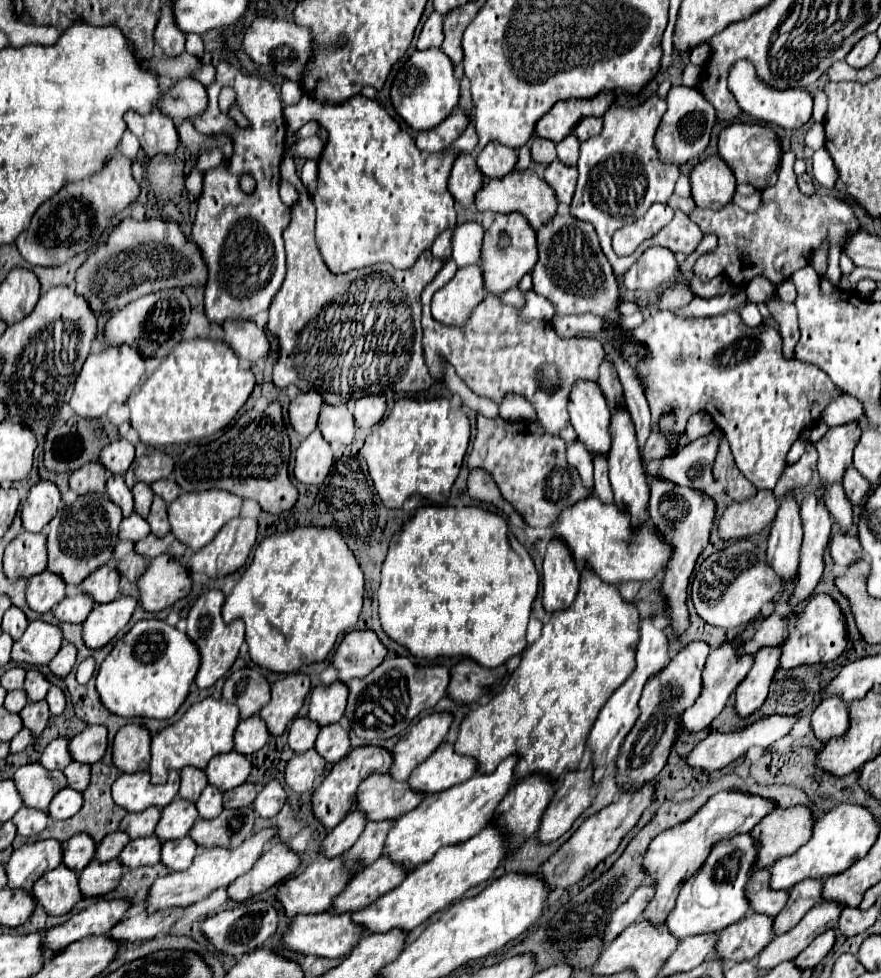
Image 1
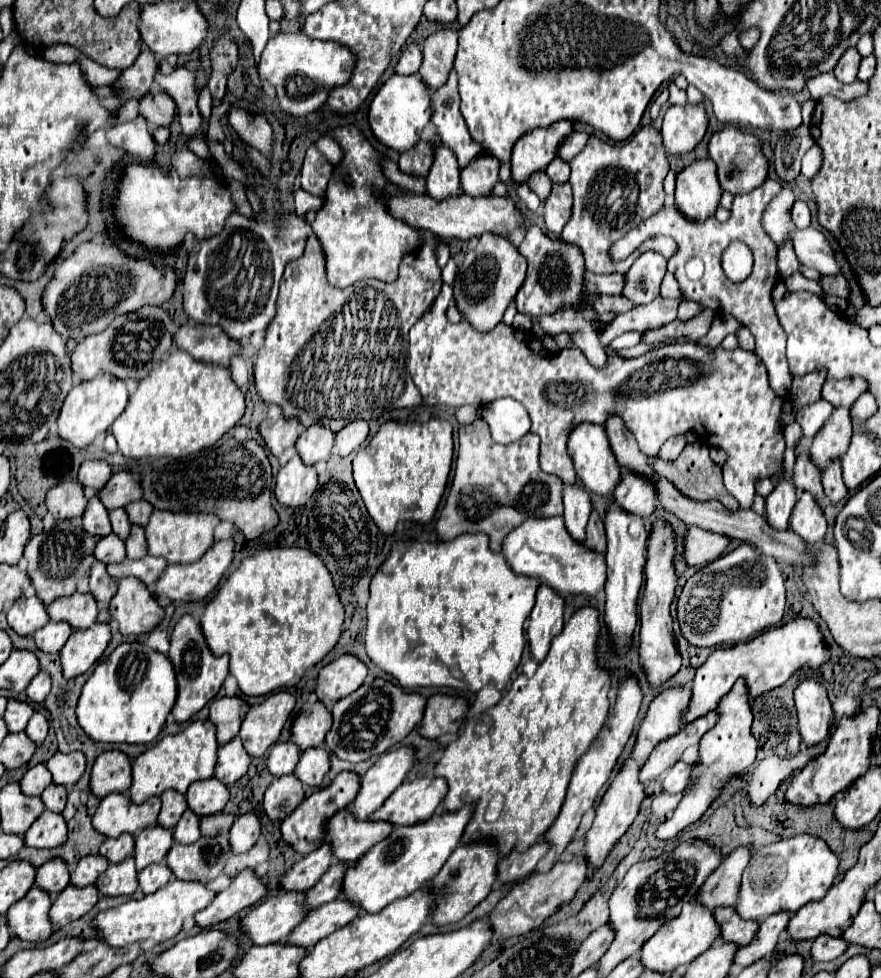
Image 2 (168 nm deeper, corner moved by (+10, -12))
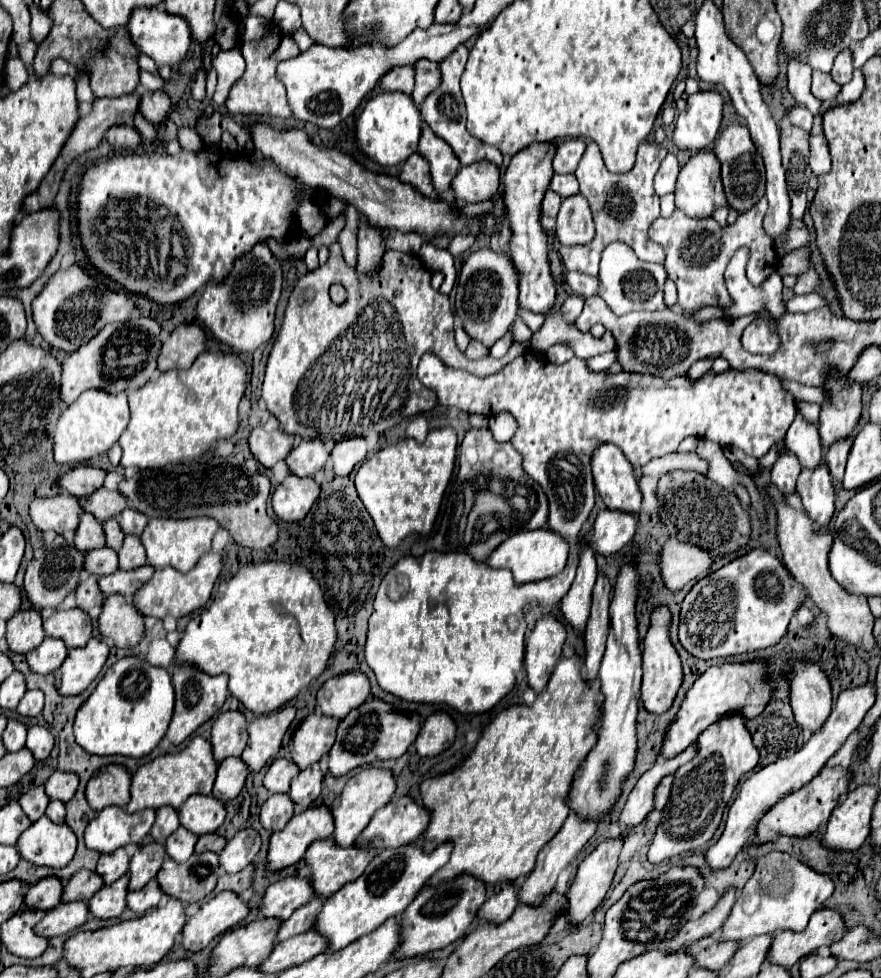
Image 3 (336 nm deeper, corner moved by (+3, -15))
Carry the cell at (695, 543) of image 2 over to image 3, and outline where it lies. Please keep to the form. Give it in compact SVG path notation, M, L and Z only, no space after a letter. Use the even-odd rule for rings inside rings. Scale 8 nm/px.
M668 540L662 550L660 566L664 584L670 590L680 590L690 580L708 574L714 556L704 552L704 548L696 548L696 544L688 544L682 540Z

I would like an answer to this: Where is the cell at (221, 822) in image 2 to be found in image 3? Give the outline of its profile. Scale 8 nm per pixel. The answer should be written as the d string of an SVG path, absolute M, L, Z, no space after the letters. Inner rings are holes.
M216 832L208 834L208 836L200 836L198 842L196 842L196 852L206 852L206 850L212 850L212 852L220 852L222 848L226 846L226 838L224 836L218 836Z

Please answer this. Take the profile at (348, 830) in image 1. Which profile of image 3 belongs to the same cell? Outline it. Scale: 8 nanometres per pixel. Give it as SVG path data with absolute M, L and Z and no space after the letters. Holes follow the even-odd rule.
M288 876L284 880L278 880L270 884L264 894L264 916L286 920L296 908L304 906L312 896L314 888L310 878Z

